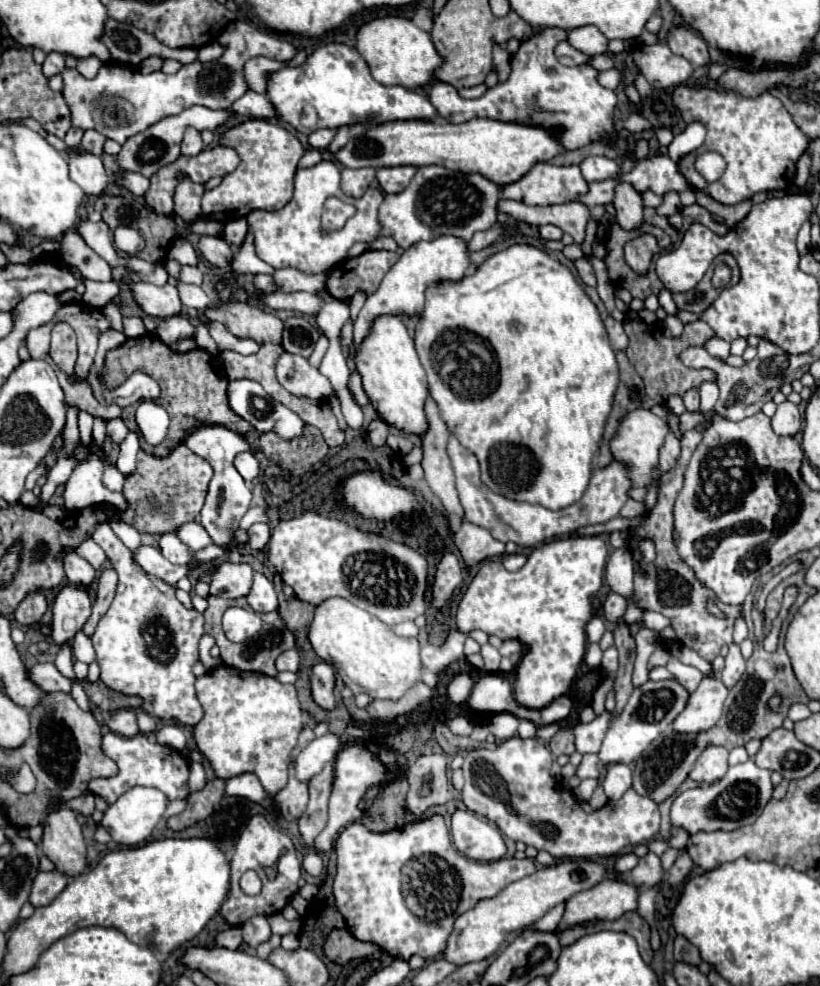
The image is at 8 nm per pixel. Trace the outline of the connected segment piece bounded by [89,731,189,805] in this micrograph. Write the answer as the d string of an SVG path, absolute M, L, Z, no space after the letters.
M109 731L103 735L103 753L113 759L119 767L119 773L111 779L93 779L89 783L89 791L93 795L99 795L107 801L107 805L113 805L127 789L143 785L143 787L155 787L161 789L171 801L187 795L187 779L189 779L189 761L175 749L151 743L143 733L135 737L123 737L119 733Z

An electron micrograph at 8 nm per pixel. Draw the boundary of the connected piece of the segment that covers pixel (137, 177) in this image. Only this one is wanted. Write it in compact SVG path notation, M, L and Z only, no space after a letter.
M121 171L115 179L115 185L131 191L133 195L143 195L149 187L149 179L143 177L141 173L135 173L135 171Z

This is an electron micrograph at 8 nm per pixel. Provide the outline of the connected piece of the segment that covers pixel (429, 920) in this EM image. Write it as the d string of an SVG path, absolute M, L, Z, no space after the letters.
M431 815L427 819L421 819L421 821L415 821L415 823L407 823L399 829L393 829L393 831L385 831L385 833L373 833L373 831L367 831L365 825L361 821L355 821L351 823L345 831L339 833L337 841L335 841L335 853L337 853L337 875L335 875L335 885L333 885L333 895L335 895L335 903L337 903L337 909L341 911L341 915L345 917L345 923L349 925L351 933L359 939L359 941L369 941L369 943L375 943L379 945L381 949L385 949L389 955L397 957L397 959L411 959L411 955L419 955L423 959L435 959L437 955L441 955L447 947L447 939L453 931L453 923L459 915L463 915L465 911L473 909L477 901L481 899L491 899L495 897L499 891L503 891L509 883L513 881L519 881L531 873L537 871L537 865L533 859L499 859L499 861L491 861L491 863L477 863L477 861L471 861L467 859L465 855L459 855L459 851L453 849L453 843L451 843L451 833L443 821L441 815Z

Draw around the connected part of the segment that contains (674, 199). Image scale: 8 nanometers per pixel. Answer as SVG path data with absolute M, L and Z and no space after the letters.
M675 191L665 193L663 203L657 207L657 213L659 213L659 215L665 215L665 217L671 217L671 215L675 215L675 213L679 213L679 211L681 211L679 193L675 193Z

